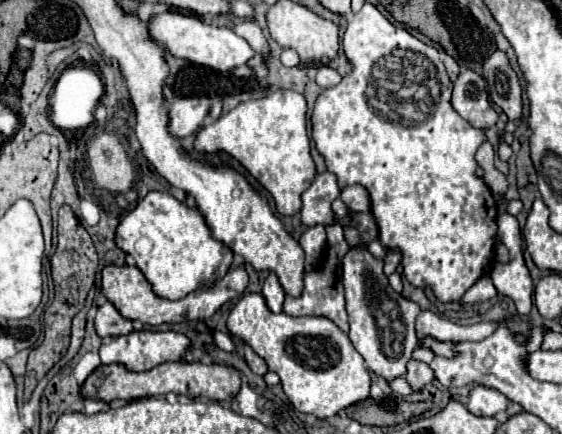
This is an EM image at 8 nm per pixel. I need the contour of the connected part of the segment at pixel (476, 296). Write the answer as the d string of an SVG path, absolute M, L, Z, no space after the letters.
M484 276L482 280L478 280L478 282L474 284L474 288L470 288L470 290L462 296L460 304L462 304L462 306L474 306L474 304L478 304L478 302L486 302L486 300L494 298L496 294L498 294L498 292L496 292L492 280L490 280L488 276Z

